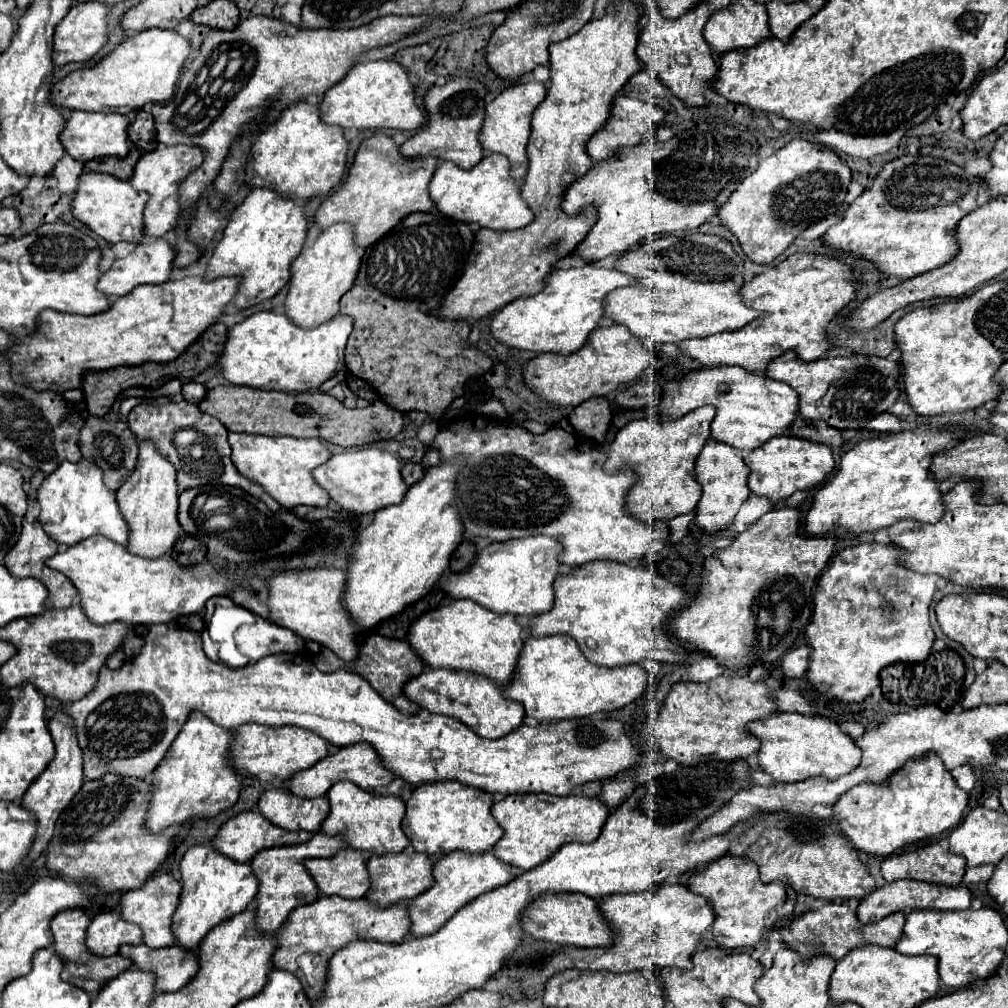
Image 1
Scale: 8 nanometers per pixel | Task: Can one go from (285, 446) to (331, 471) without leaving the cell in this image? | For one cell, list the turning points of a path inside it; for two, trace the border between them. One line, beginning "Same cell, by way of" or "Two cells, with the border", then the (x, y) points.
Two cells, with the border (331, 499), (328, 491), (316, 482), (312, 472), (318, 466), (325, 464), (332, 456)

